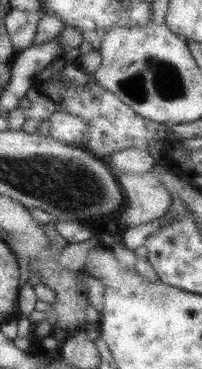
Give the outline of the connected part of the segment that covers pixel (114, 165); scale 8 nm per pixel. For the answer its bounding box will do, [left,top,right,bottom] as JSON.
[106,148,156,177]

